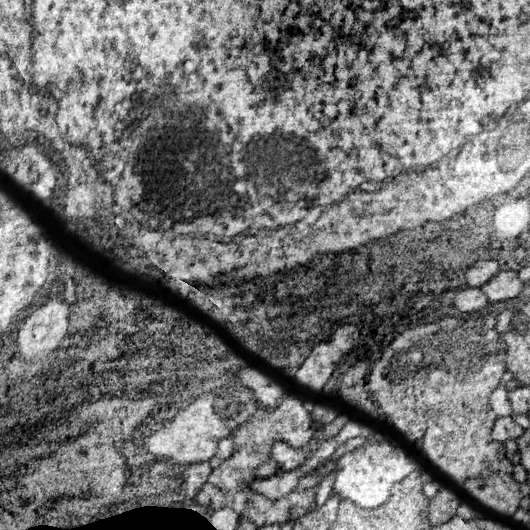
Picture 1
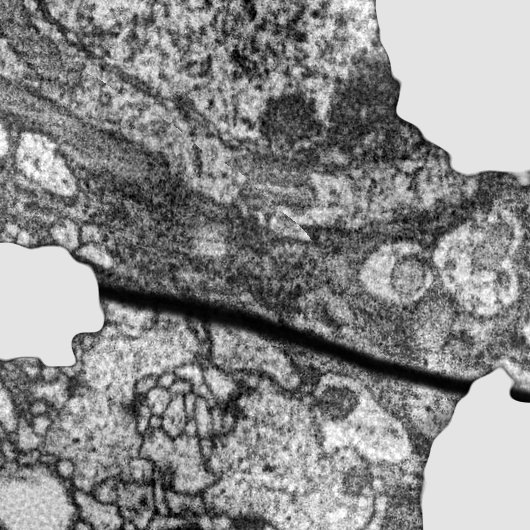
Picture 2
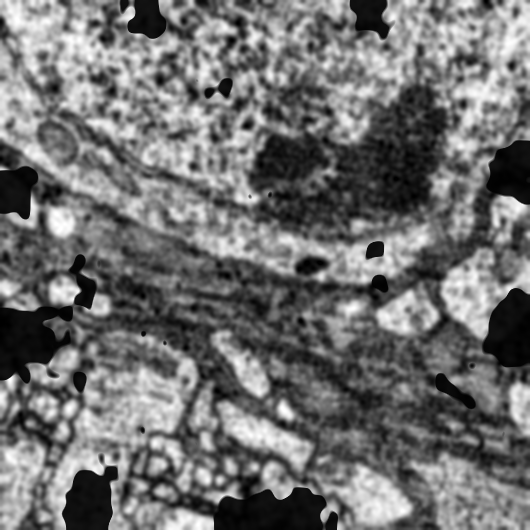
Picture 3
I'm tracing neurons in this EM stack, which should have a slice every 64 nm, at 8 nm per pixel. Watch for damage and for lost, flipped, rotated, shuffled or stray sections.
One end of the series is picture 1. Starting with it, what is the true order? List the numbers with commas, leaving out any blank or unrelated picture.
1, 3, 2

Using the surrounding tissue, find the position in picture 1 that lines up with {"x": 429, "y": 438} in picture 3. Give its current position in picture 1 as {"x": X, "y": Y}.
{"x": 138, "y": 371}

